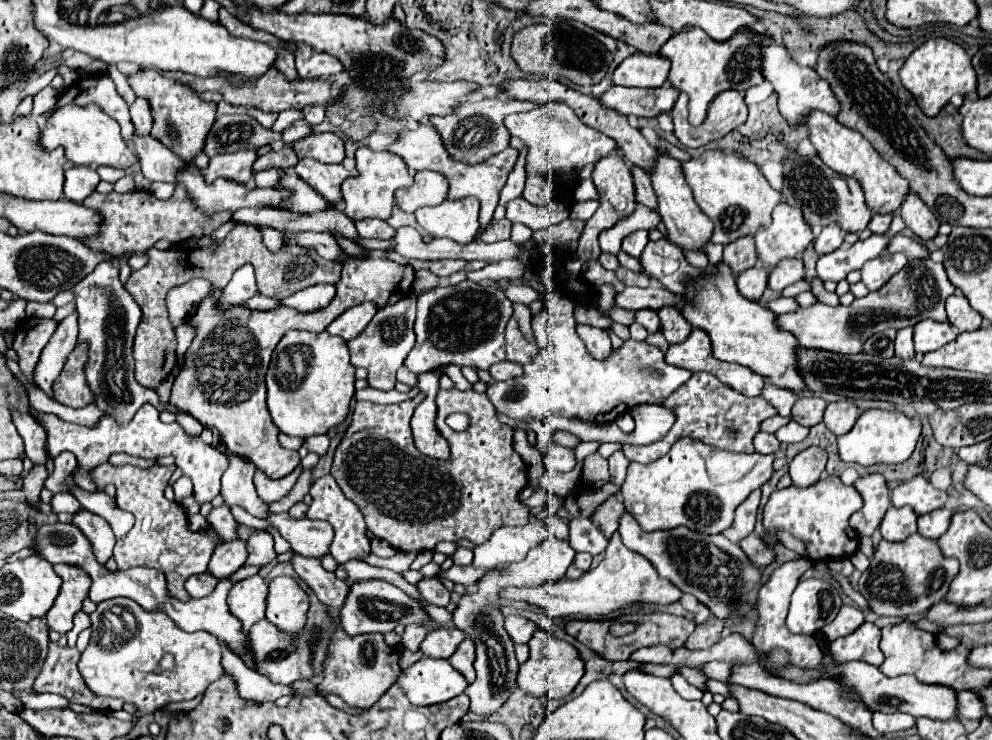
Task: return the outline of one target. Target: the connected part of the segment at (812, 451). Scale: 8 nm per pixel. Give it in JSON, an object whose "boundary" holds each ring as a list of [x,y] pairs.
{"boundary":[[[809,447],[797,453],[789,461],[789,475],[793,479],[793,485],[809,487],[817,483],[825,469],[825,463],[827,463],[827,453],[821,447]]]}

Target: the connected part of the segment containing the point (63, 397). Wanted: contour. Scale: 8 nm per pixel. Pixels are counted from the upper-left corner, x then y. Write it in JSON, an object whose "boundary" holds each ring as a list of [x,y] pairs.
{"boundary":[[[75,345],[71,351],[71,357],[67,357],[67,363],[63,367],[63,373],[55,381],[55,401],[67,405],[67,407],[85,407],[95,401],[95,395],[91,393],[91,387],[87,385],[83,367],[87,365],[87,345]]]}

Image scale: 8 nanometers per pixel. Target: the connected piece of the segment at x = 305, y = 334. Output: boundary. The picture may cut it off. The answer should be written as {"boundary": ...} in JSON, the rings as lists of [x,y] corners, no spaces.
{"boundary":[[[287,331],[279,341],[267,369],[267,409],[277,429],[289,437],[313,437],[329,433],[349,415],[355,393],[355,367],[349,361],[347,343],[327,331]]]}

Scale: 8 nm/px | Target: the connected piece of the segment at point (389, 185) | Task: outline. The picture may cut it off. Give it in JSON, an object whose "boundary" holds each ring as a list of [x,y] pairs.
{"boundary":[[[359,147],[355,153],[357,159],[357,171],[359,175],[355,179],[347,179],[341,185],[341,195],[343,195],[343,205],[345,205],[345,215],[353,221],[359,219],[369,219],[369,217],[377,217],[377,219],[389,219],[393,205],[395,205],[395,197],[393,193],[399,187],[405,185],[413,185],[413,175],[409,173],[405,161],[389,151],[383,153],[375,153],[369,147]]]}

